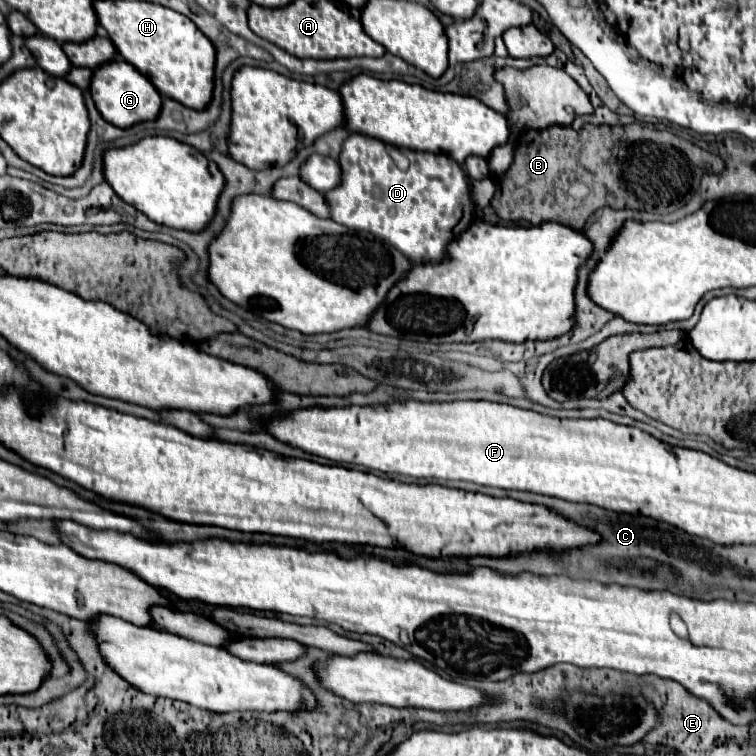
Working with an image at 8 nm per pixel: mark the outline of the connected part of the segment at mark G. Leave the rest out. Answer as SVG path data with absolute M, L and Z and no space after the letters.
M115 58L109 64L95 70L95 76L91 82L91 96L99 112L105 116L105 120L109 120L109 124L119 128L129 128L145 120L155 120L163 104L159 90L123 58Z

